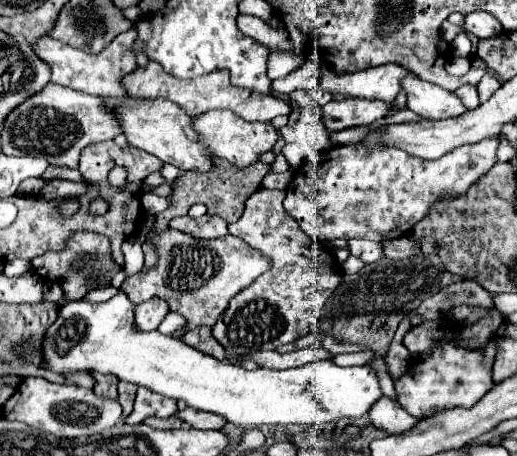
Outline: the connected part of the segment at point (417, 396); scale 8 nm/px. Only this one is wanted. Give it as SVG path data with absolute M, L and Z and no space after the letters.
M488 343L482 353L468 351L454 345L434 347L424 361L412 363L410 369L400 379L394 381L398 403L418 419L426 417L432 409L442 411L452 407L472 407L494 385L492 381L494 353L496 353L496 347L492 343Z

